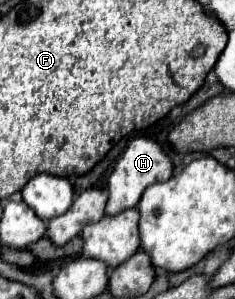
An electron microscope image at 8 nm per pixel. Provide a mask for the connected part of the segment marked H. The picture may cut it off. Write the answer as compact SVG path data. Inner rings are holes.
M149 138L131 140L131 144L123 152L123 156L117 160L117 164L109 176L109 182L107 182L109 200L105 206L105 214L113 216L113 214L119 214L127 208L135 208L147 186L151 186L155 182L165 182L171 178L171 174L173 174L173 164L165 156L165 152L161 150L161 146L157 142L153 142Z

